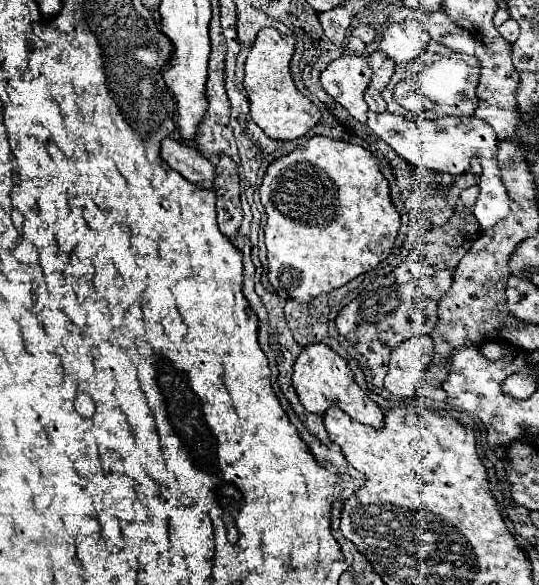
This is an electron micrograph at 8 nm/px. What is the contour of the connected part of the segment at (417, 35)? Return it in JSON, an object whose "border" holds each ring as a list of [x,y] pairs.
{"border":[[[416,21],[394,23],[386,27],[380,41],[380,51],[384,51],[396,63],[408,63],[422,53],[428,41],[430,35],[424,31],[424,27],[420,27],[420,23]]]}

